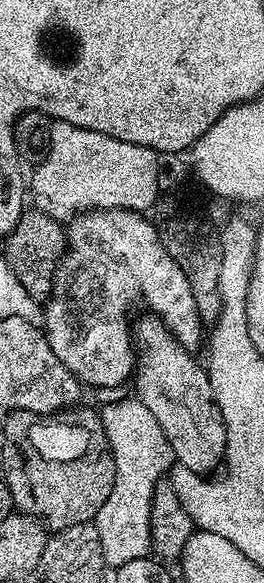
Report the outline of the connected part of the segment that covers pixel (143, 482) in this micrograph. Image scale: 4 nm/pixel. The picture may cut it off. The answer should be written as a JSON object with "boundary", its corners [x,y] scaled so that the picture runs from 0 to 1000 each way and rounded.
{"boundary":[[[489,678],[458,688],[417,690],[379,708],[379,729],[405,775],[432,794],[432,835],[402,863],[386,863],[356,899],[379,919],[398,971],[443,973],[564,954],[576,942],[576,851],[595,827],[648,806],[659,786],[629,746],[614,746],[614,732],[598,732],[598,719],[583,719],[576,707],[511,679]]]}

